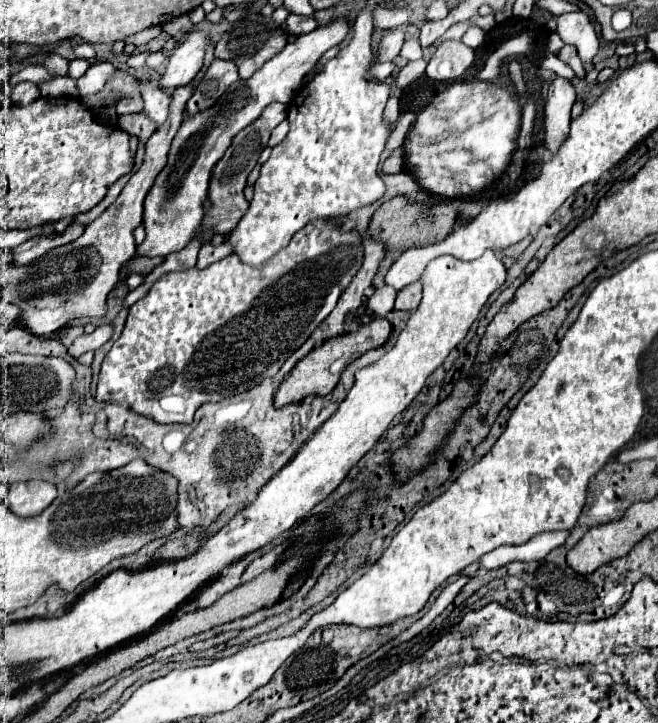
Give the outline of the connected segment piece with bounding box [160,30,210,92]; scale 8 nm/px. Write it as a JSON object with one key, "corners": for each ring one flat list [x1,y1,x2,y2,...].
{"corners":[[190,32,170,54,170,64,160,80,160,86,172,92,178,86,186,86,196,78,204,64,204,54,210,44,208,32]]}

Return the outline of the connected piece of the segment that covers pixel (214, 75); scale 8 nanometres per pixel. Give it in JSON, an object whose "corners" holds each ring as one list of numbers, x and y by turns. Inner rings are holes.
{"corners":[[214,58,214,62,208,66,204,78,198,82,192,98,188,100,188,114,198,114,204,110,210,110,210,106,216,104,216,100,232,86,238,76,238,68,234,62]]}

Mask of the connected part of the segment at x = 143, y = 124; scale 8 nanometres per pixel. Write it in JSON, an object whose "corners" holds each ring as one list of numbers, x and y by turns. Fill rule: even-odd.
{"corners":[[130,114,130,116,120,116,122,130,134,134,140,142,148,142,148,138,154,134,156,126,152,126,152,120,144,114],[128,122,128,124,126,124]]}

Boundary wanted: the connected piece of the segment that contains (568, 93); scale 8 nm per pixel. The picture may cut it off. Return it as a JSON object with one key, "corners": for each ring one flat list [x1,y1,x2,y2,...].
{"corners":[[554,76,548,88,548,102,546,102,546,148,556,150,566,140,570,130,570,108,576,100,576,90,570,80]]}

